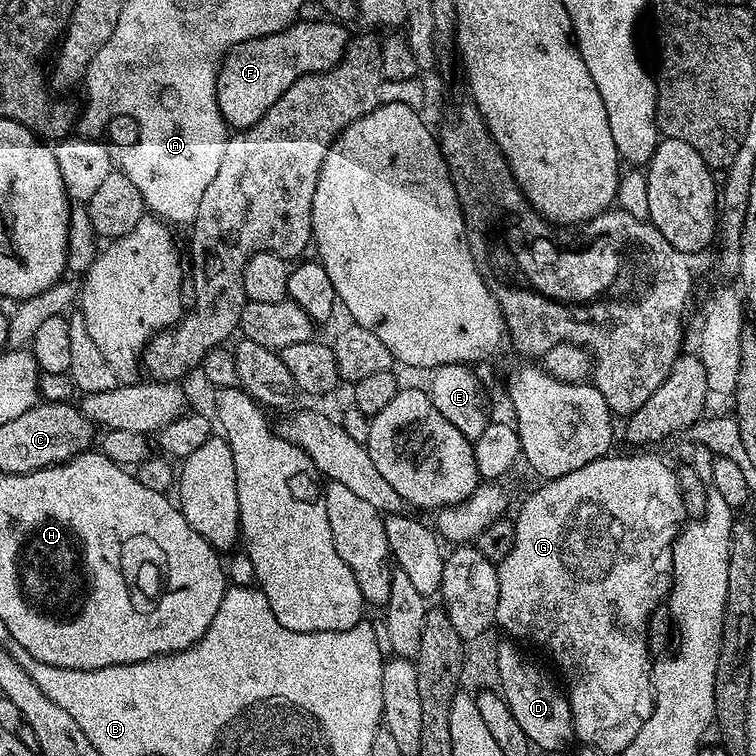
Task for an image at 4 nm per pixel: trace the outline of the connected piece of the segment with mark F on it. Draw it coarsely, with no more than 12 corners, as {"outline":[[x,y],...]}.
{"outline":[[297,19],[225,54],[229,129],[254,126],[298,78],[330,70],[350,39]]}

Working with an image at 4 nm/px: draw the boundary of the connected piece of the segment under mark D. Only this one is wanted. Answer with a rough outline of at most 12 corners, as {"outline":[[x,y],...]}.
{"outline":[[515,643],[496,644],[498,691],[544,752],[573,743],[572,711]]}

